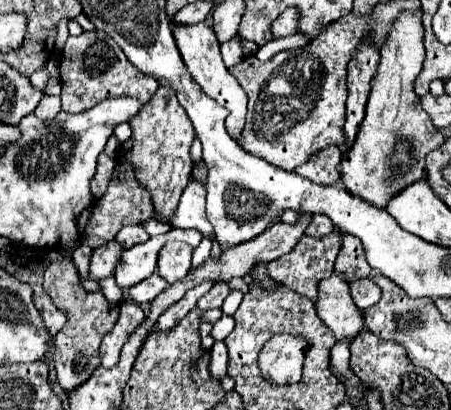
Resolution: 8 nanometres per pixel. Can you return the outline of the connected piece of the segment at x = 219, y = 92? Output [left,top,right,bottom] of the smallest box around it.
[173,21,247,137]

